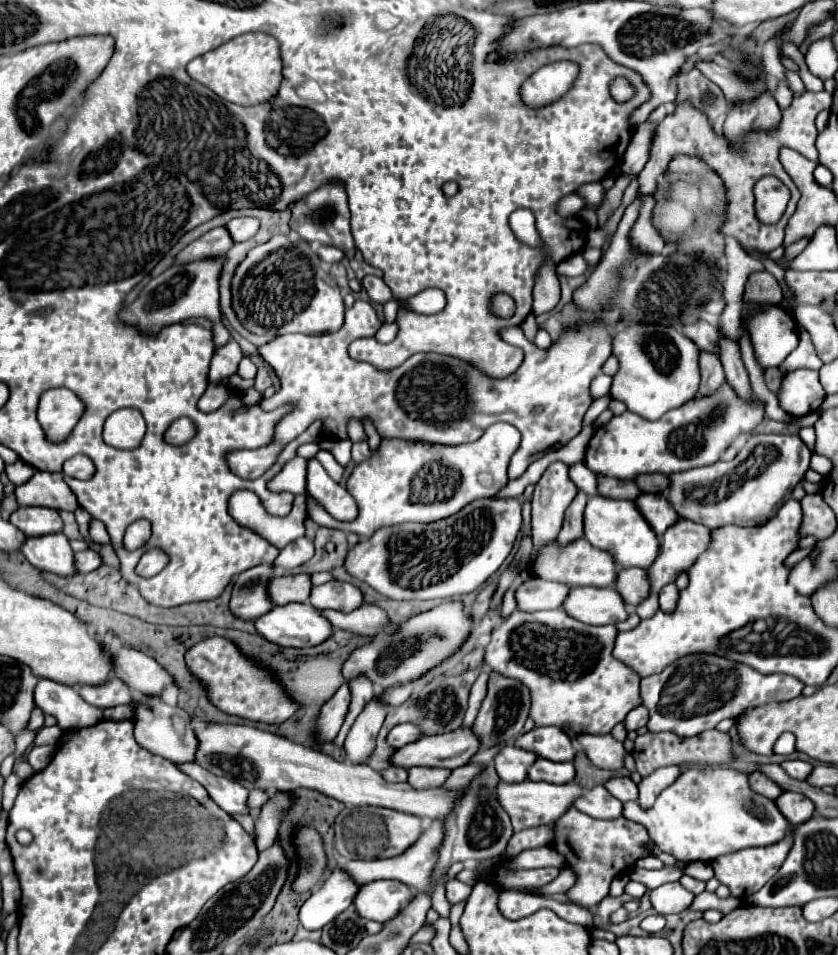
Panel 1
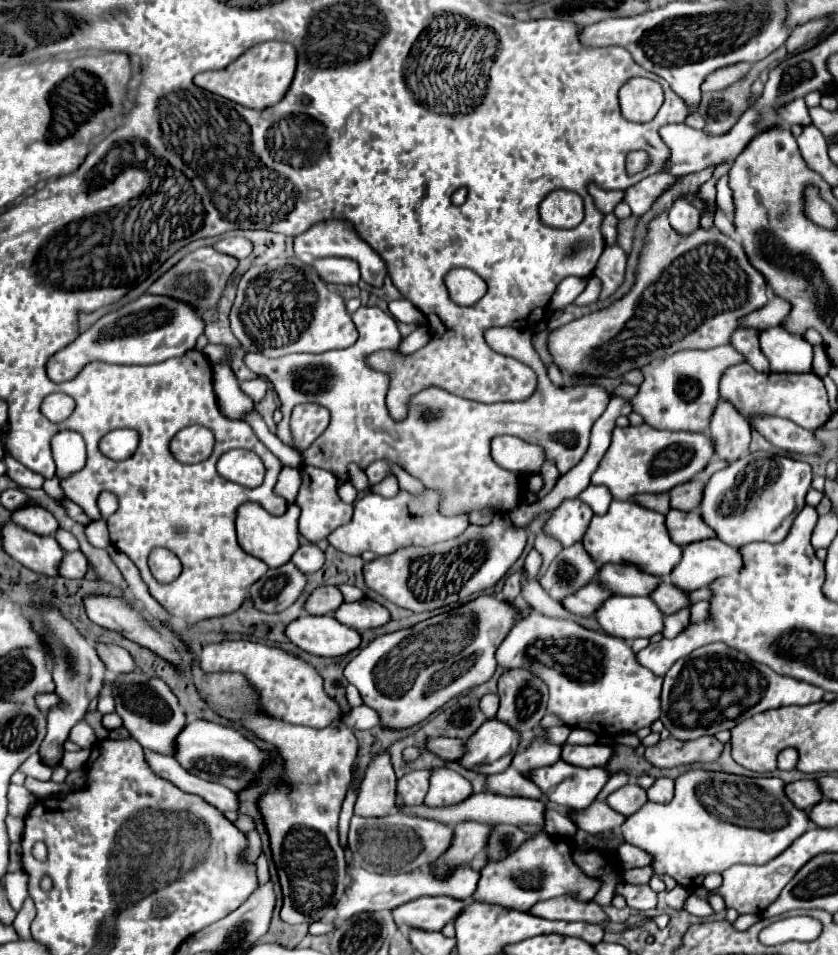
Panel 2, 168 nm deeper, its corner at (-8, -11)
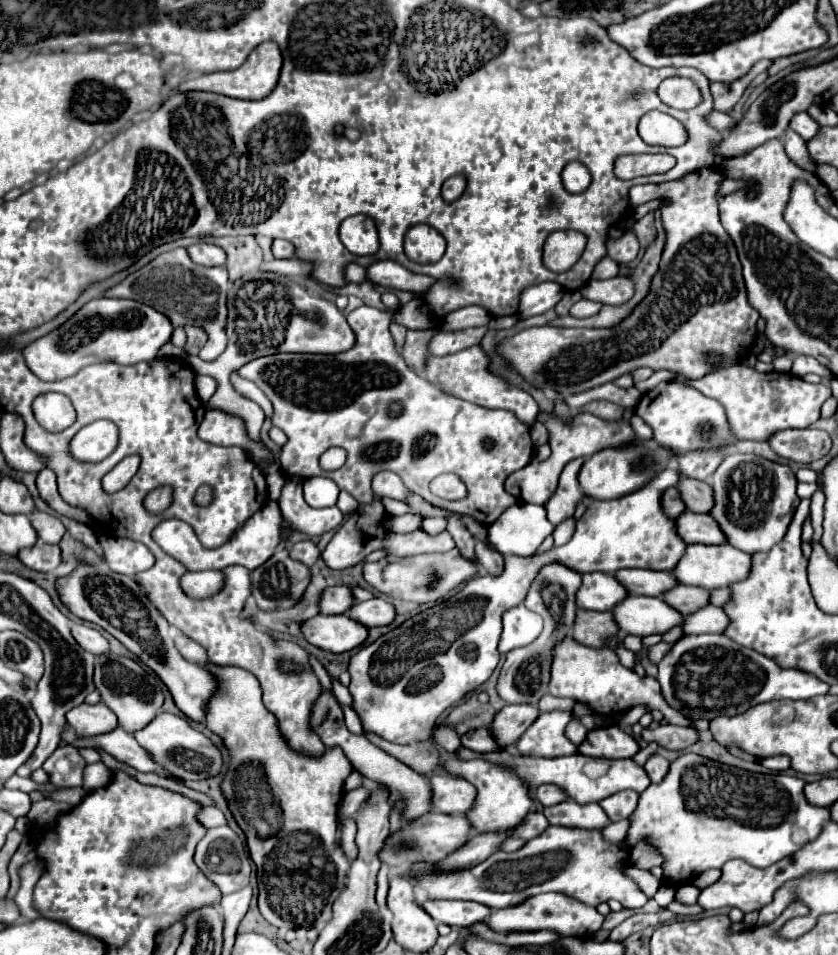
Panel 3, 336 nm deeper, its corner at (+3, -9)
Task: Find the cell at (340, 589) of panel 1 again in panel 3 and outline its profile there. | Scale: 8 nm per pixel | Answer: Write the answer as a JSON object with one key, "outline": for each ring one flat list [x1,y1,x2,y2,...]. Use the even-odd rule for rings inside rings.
{"outline":[[373,598,367,602,357,602,351,610,349,610,351,618,355,618,357,622,365,624,367,628,371,626,385,626,391,624,395,620,395,606,383,598]]}

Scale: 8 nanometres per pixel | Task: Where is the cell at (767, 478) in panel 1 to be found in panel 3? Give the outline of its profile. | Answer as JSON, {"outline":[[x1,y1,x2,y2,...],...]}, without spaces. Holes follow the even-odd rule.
{"outline":[[731,454,727,456,711,478,715,492,715,506,711,516,719,522,727,536,727,542,747,554,767,552,785,536,799,496,795,494,795,474,789,466,771,462,755,454]]}

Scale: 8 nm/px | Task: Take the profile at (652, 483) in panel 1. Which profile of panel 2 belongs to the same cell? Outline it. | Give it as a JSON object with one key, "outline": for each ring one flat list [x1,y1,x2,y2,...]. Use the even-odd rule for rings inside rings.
{"outline":[[694,478,686,484,672,488,672,492,668,492,670,494,670,508,684,510,684,512,698,508,700,498,702,498,702,488,704,488,704,484,700,478]]}

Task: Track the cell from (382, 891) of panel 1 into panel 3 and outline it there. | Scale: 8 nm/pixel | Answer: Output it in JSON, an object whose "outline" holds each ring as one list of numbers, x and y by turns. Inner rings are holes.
{"outline":[[427,900,421,906,433,920,457,928,473,926,473,922,485,922,487,916,493,912,477,902,459,902,459,900]]}

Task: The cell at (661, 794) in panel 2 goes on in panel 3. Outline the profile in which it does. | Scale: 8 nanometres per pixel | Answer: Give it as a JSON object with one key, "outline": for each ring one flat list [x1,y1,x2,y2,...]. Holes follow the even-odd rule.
{"outline":[[653,754,645,762,645,770,649,772,651,782,661,782,669,770,669,760,665,760,661,754]]}

